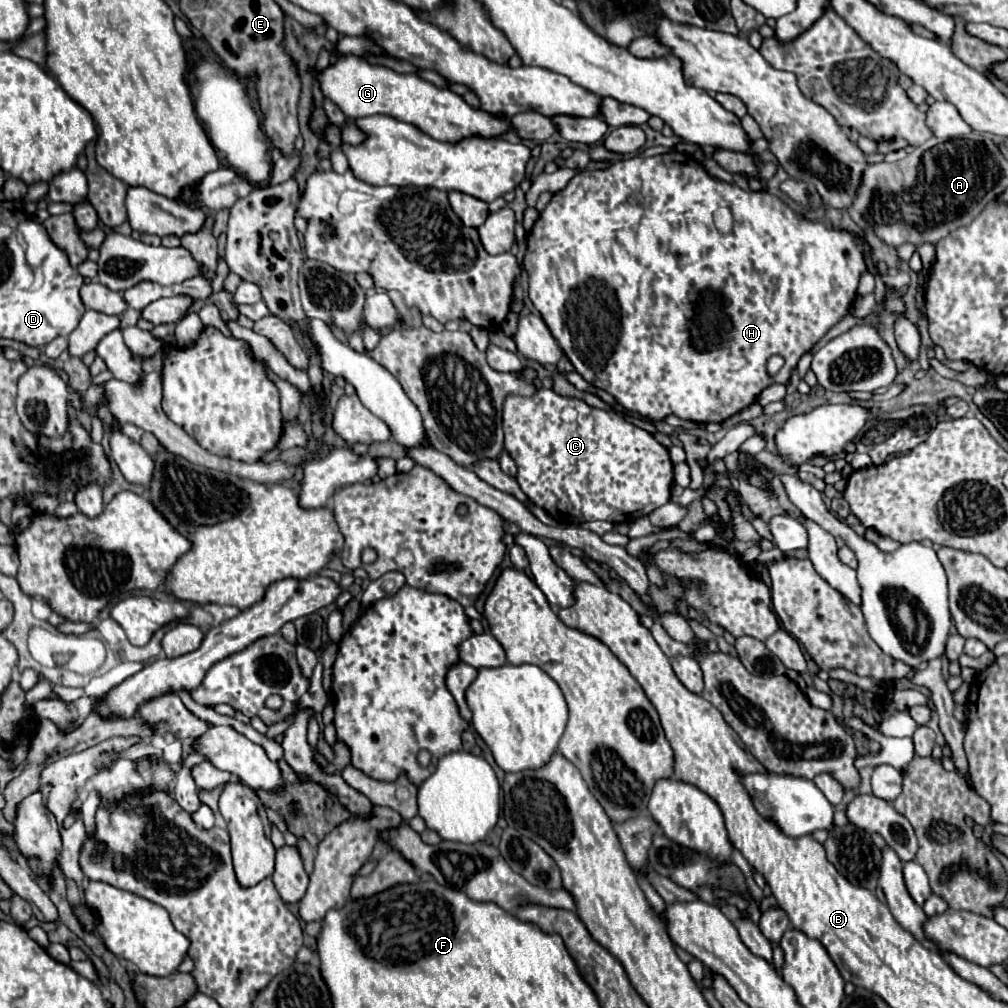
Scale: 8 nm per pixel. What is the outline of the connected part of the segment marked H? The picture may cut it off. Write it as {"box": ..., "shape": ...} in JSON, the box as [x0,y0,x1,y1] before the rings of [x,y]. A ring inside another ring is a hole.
{"box":[522,151,870,423],"shape":[[[670,151],[656,157],[624,159],[608,169],[576,173],[562,191],[554,193],[550,203],[536,219],[532,231],[526,235],[526,253],[522,265],[528,273],[528,295],[534,307],[542,313],[560,349],[568,355],[574,369],[586,381],[614,395],[626,411],[640,413],[652,421],[678,415],[680,419],[694,423],[724,423],[734,413],[752,405],[760,391],[770,383],[788,383],[790,371],[796,367],[798,359],[850,311],[860,275],[866,271],[862,257],[864,249],[870,251],[868,243],[858,235],[834,231],[824,223],[806,221],[776,195],[766,191],[742,191],[736,185],[710,177],[694,157]],[[718,207],[728,207],[732,211],[732,231],[728,235],[720,235],[714,225],[712,215]],[[772,355],[784,357],[784,367],[774,377],[766,373],[766,361]]]}

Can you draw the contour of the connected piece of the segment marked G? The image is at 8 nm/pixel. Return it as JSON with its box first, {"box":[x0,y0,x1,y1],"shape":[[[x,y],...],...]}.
{"box":[310,55,510,141],"shape":[[[342,55],[324,71],[312,69],[310,73],[320,83],[320,91],[324,93],[324,97],[336,103],[346,117],[356,119],[378,113],[390,115],[398,121],[416,125],[438,141],[460,141],[472,135],[498,137],[510,129],[510,121],[506,117],[500,119],[482,109],[472,109],[460,95],[448,89],[438,89],[418,75],[402,75],[390,67],[370,63],[358,55]]]}

